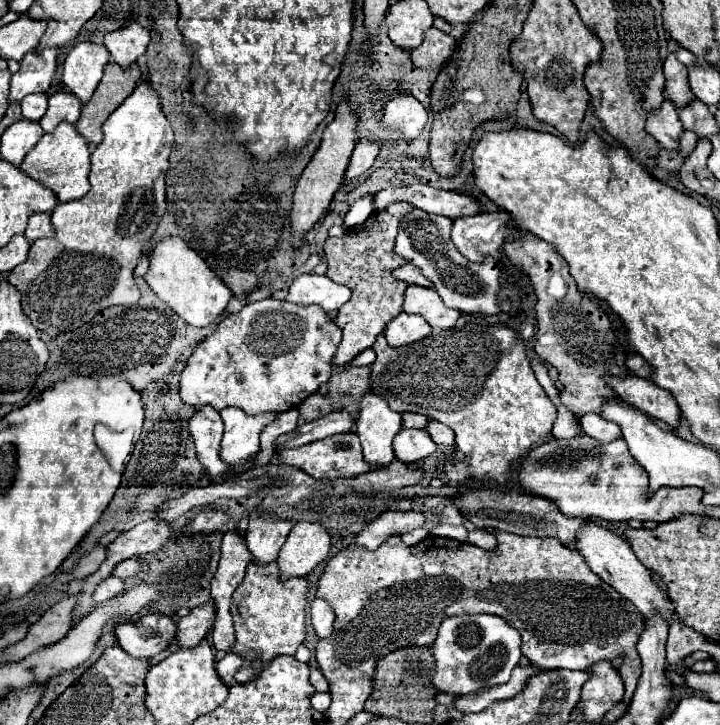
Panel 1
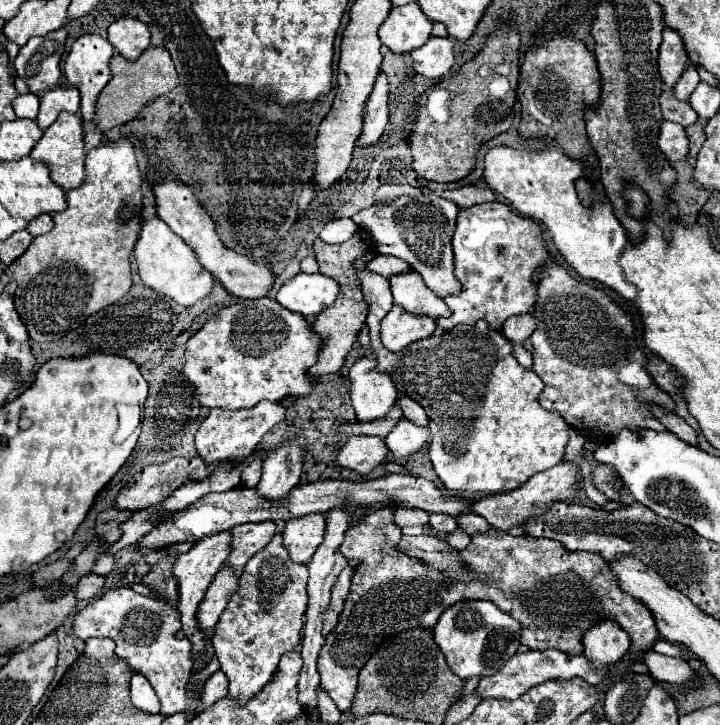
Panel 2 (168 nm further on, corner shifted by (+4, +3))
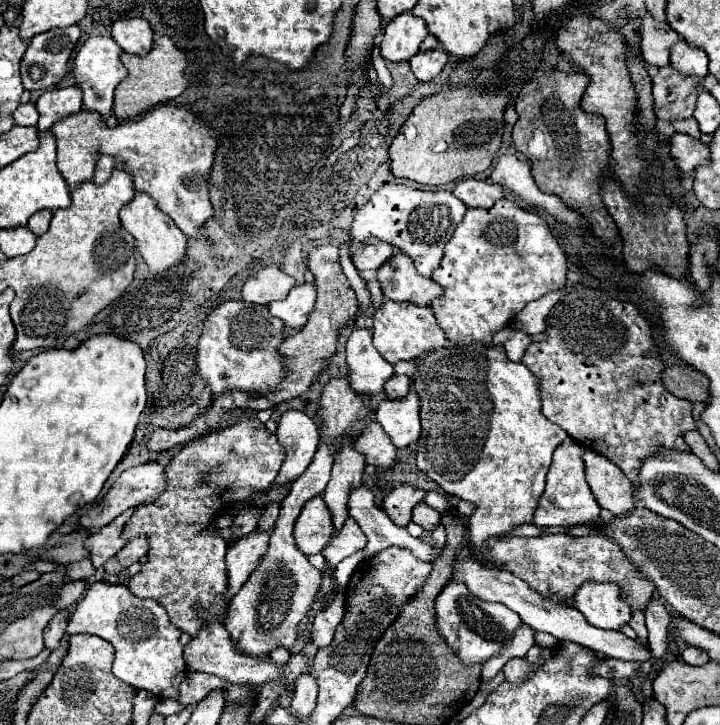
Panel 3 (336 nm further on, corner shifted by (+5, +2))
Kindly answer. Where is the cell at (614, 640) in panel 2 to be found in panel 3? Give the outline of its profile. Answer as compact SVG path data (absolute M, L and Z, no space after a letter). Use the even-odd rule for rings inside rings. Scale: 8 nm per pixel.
M584 583L576 593L576 609L590 625L608 631L620 631L632 619L630 607L620 599L620 589L614 583Z

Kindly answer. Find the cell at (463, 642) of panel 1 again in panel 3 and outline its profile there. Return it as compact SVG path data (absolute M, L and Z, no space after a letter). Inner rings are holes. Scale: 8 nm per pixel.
M448 581L444 591L436 597L436 629L444 637L448 647L456 651L464 665L482 665L488 659L500 655L518 627L522 627L520 617L516 617L516 613L512 613L506 605L482 601L472 595L462 583Z

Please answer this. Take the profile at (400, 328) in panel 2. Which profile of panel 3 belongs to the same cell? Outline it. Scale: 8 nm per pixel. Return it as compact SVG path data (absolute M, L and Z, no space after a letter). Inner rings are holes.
M386 299L380 309L376 309L372 335L374 335L374 347L378 349L380 355L386 357L388 363L416 359L418 355L444 347L446 343L446 337L438 327L430 307L418 307L414 303L396 303L390 299Z

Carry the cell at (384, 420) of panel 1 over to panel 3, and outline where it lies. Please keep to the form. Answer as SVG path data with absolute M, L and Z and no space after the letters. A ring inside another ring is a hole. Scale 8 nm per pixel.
M356 329L350 335L346 357L350 367L350 385L358 395L372 397L384 393L388 379L394 375L394 367L376 351L368 329Z

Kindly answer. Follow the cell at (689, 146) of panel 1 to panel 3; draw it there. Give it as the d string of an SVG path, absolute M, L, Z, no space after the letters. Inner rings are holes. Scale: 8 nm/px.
M670 65L658 69L658 75L652 79L652 85L656 117L666 121L692 117L696 97L700 91L704 91L702 79L684 77Z

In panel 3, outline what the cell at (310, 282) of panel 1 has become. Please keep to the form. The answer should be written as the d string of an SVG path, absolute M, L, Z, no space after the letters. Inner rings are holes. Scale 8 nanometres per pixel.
M310 283L294 285L284 301L274 301L268 305L270 313L286 323L286 327L298 329L302 327L316 303L316 287Z

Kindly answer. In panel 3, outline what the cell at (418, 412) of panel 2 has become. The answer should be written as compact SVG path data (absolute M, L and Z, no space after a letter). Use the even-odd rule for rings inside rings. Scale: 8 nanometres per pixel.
M394 375L386 385L388 399L404 399L410 391L410 379L406 375Z

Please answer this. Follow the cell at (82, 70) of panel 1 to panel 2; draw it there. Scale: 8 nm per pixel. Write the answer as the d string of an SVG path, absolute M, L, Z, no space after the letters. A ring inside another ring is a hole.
M85 34L81 38L77 38L73 42L71 54L65 62L65 76L69 80L69 84L73 84L79 92L81 92L81 116L83 116L83 130L85 130L85 144L87 148L95 148L99 144L105 142L105 132L101 132L93 120L95 120L95 104L97 98L101 94L101 90L105 88L105 84L111 80L111 68L109 62L115 56L115 48L109 44L107 38L101 38L97 34Z

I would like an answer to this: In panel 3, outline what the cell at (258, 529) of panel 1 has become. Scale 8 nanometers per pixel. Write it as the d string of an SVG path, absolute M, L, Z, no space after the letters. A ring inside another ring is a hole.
M286 411L278 421L276 437L286 451L286 457L274 483L286 485L300 477L300 473L310 465L320 443L320 431L306 413Z

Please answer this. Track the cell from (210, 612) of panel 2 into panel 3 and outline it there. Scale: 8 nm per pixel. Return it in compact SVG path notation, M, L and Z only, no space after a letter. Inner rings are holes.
M250 533L242 537L238 543L230 545L226 551L226 575L228 585L224 593L224 601L230 601L240 587L248 581L252 571L258 567L260 557L266 553L270 533Z

